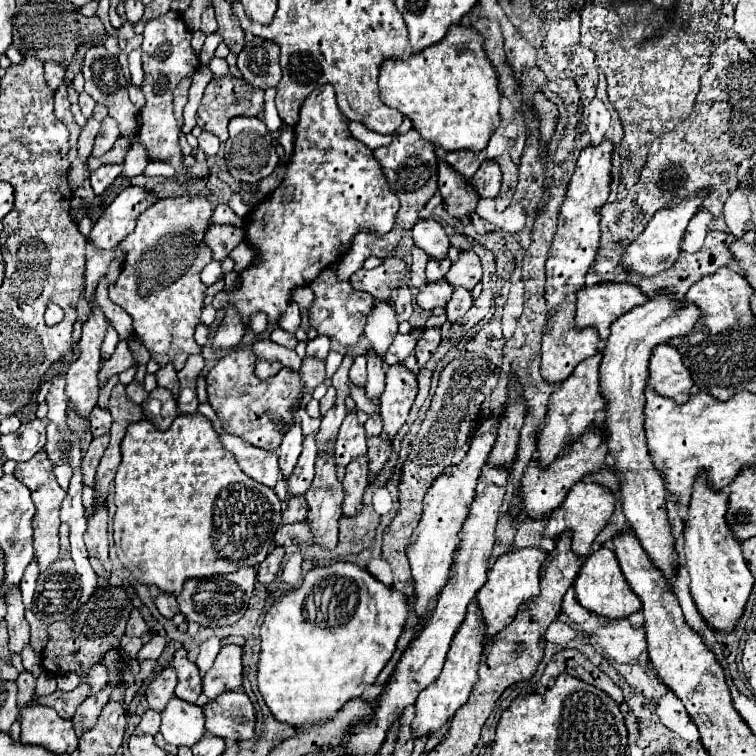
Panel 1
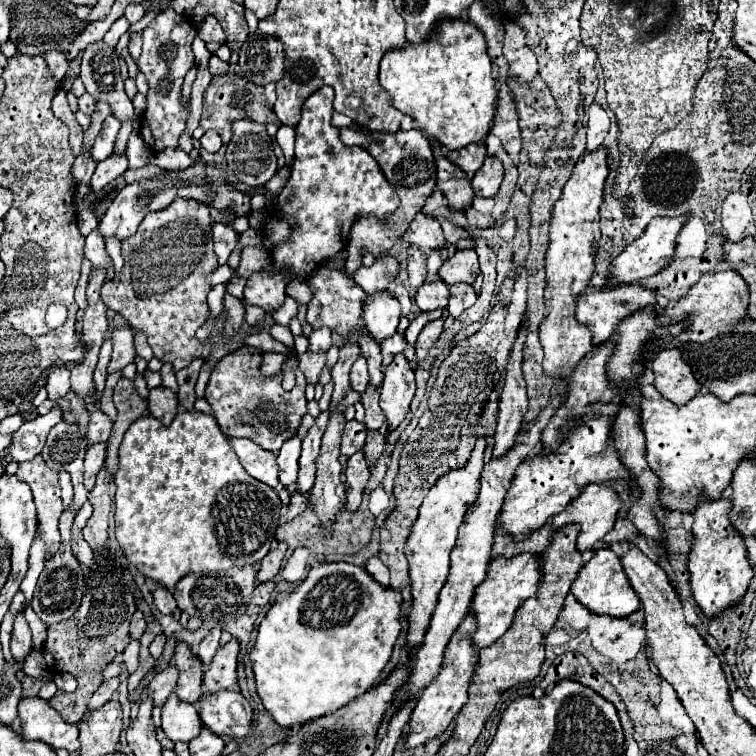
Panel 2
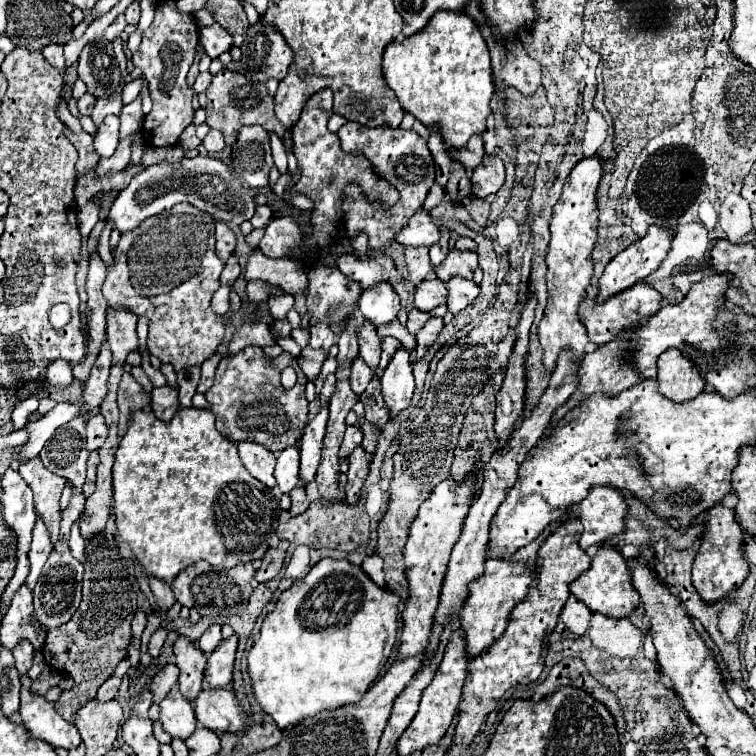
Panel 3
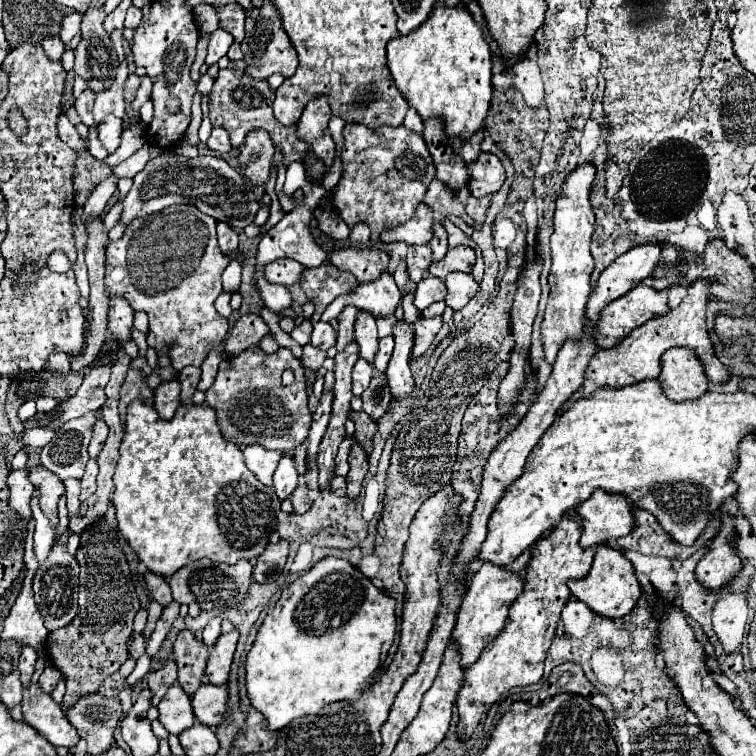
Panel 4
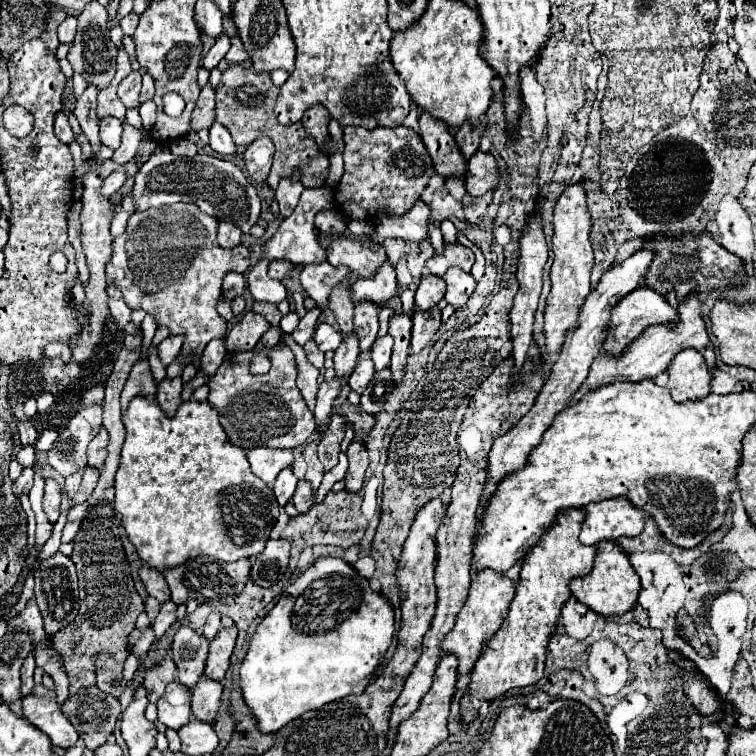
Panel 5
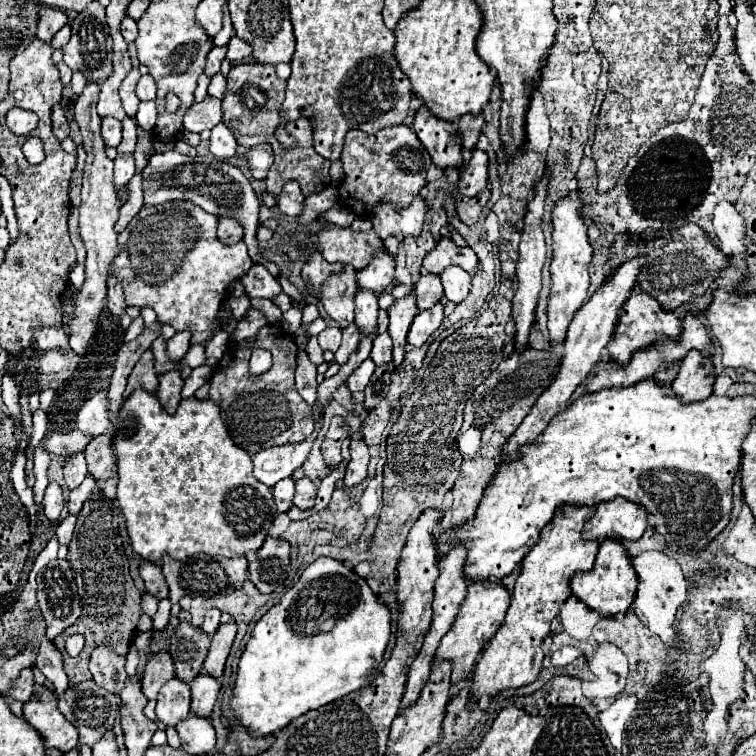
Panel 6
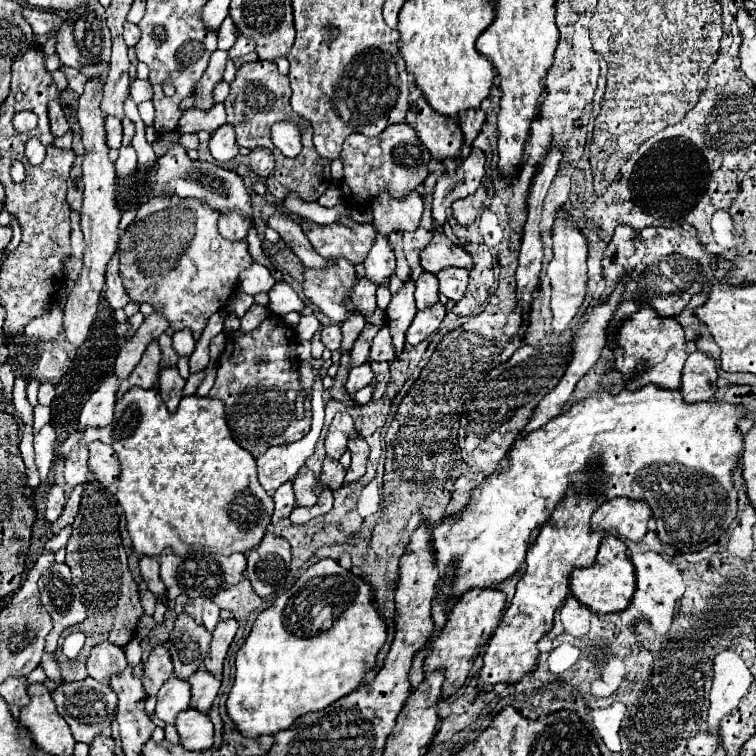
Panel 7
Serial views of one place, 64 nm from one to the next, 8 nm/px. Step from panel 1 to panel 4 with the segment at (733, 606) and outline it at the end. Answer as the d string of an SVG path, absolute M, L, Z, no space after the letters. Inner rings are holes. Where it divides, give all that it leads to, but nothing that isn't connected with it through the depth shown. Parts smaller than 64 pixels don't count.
M724 514L720 534L714 538L714 548L708 550L708 554L696 566L698 580L710 590L722 588L742 568L742 562L736 556L728 534L734 534L734 518Z

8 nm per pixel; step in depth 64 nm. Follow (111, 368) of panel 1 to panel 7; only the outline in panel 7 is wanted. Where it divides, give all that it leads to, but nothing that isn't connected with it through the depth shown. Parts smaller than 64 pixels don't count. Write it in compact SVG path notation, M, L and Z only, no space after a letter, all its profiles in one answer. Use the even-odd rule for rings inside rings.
M120 248L116 250L116 254L110 258L110 262L108 262L108 268L106 268L106 290L104 290L104 294L106 294L106 300L108 300L108 304L116 310L116 308L124 308L128 302L130 302L130 296L128 296L128 292L124 290L124 284L122 284L122 280L120 280L120 276L118 276L118 266L120 266L120 260L118 260L118 254L120 254Z

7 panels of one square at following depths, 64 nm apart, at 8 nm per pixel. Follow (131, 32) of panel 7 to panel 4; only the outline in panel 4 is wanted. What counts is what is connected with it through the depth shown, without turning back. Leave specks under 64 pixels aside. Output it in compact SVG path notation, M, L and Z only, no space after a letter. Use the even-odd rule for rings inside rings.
M130 6L128 14L126 14L126 20L124 20L124 28L136 30L138 24L140 24L140 20L142 20L142 12L140 12L136 6Z

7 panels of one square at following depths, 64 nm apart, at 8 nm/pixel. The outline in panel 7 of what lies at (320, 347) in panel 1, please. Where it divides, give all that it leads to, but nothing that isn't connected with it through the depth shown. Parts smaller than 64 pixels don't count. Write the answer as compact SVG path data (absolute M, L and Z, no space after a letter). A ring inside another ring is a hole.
M332 324L332 326L326 326L322 330L322 342L326 348L330 350L336 350L340 348L340 342L342 342L342 332L340 332L340 326L338 324Z

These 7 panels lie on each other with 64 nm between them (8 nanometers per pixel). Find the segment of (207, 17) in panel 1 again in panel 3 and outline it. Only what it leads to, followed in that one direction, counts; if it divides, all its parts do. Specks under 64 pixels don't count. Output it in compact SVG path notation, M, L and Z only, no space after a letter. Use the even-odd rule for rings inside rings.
M212 24L208 28L202 28L200 30L200 42L204 44L206 54L212 60L232 48L232 36L220 24Z

